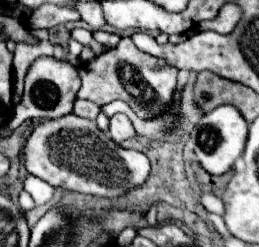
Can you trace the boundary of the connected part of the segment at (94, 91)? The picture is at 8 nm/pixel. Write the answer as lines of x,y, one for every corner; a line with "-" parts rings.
126,36
120,38
116,48
110,48
104,54
100,54
96,60
80,66
82,88
78,92
78,98
90,100
98,106
104,106
114,100
124,100
126,104
130,104
130,108
136,112
138,118
150,120
168,112
176,92
176,76
178,76
176,66
168,64
164,58
140,52
134,46
132,38

